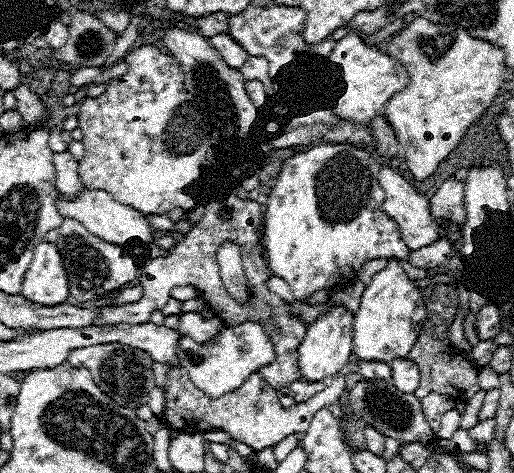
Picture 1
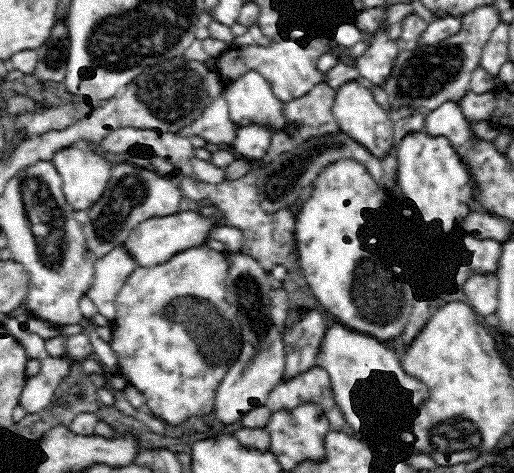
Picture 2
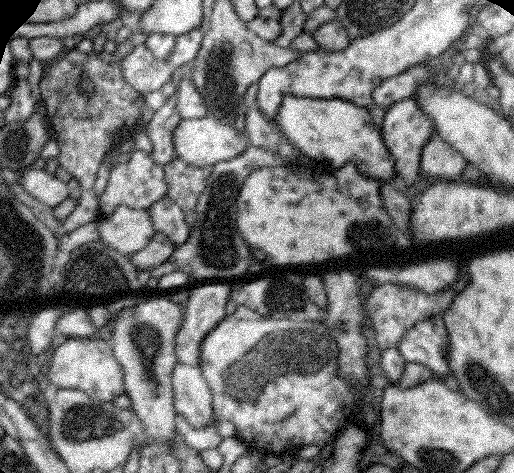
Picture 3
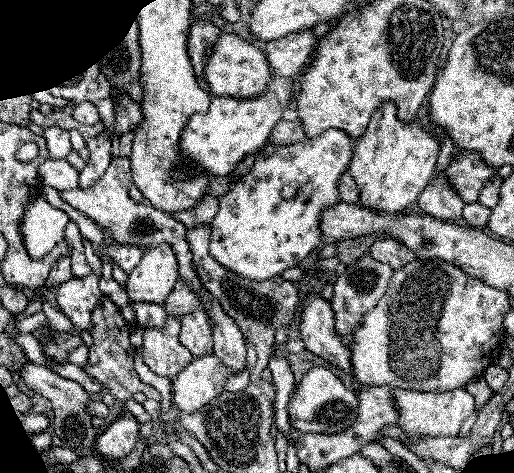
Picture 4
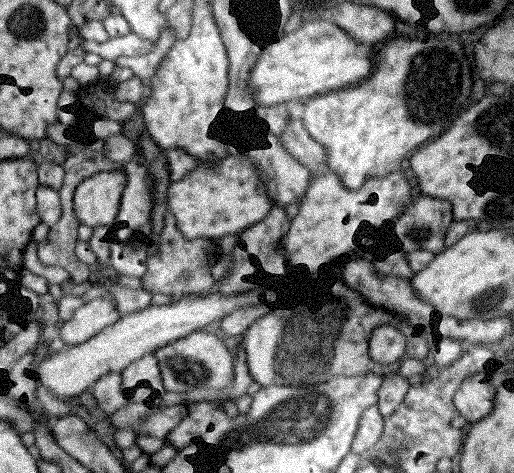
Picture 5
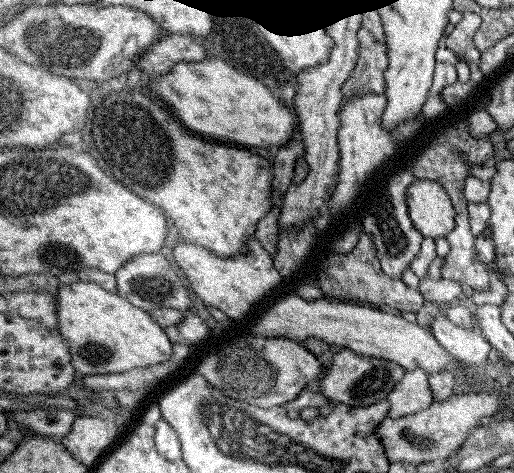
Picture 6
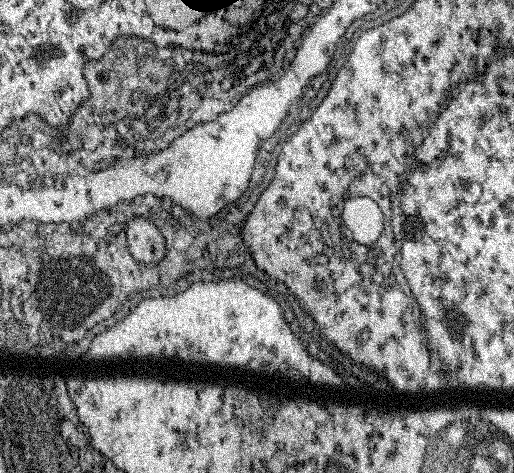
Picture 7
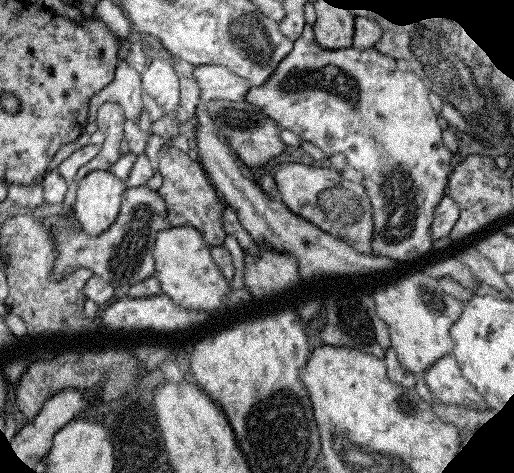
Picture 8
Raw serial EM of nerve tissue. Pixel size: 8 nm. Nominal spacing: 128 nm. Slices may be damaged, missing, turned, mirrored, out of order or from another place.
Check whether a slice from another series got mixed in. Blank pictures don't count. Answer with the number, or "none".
7

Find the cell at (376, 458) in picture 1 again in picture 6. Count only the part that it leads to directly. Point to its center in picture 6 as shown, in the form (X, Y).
(478, 213)

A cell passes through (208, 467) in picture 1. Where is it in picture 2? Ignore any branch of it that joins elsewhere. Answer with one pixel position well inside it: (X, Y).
(249, 14)

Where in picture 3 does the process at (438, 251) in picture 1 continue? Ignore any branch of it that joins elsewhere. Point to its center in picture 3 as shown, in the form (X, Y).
(404, 86)

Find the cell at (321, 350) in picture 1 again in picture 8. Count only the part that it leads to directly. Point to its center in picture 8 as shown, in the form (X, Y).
(99, 203)

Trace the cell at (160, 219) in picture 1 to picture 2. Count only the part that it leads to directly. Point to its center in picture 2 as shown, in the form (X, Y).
(231, 239)

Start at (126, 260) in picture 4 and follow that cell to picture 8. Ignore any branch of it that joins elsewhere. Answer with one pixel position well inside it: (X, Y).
(96, 289)

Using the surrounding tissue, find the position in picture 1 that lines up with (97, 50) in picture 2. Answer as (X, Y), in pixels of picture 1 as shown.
(52, 413)

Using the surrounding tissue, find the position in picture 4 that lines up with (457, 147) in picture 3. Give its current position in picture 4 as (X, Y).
(278, 42)

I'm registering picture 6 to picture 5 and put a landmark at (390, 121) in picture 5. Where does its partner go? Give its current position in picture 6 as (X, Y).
(174, 175)

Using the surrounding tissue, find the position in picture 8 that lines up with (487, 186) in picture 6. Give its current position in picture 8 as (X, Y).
(39, 194)

